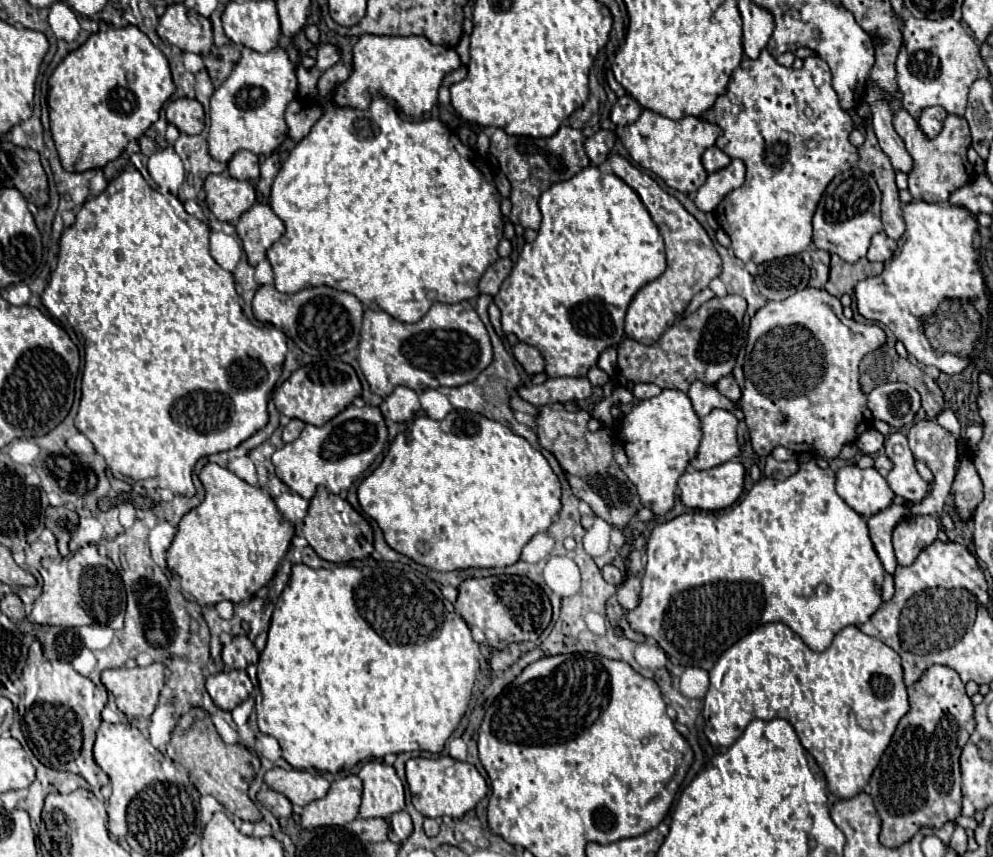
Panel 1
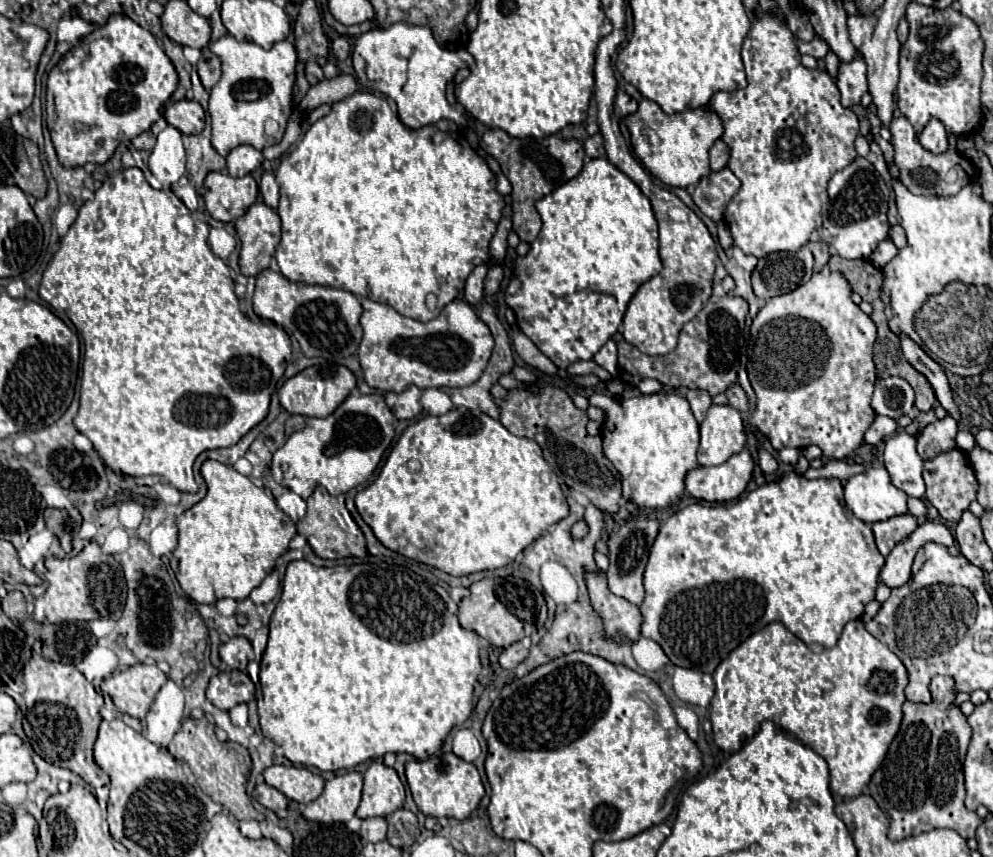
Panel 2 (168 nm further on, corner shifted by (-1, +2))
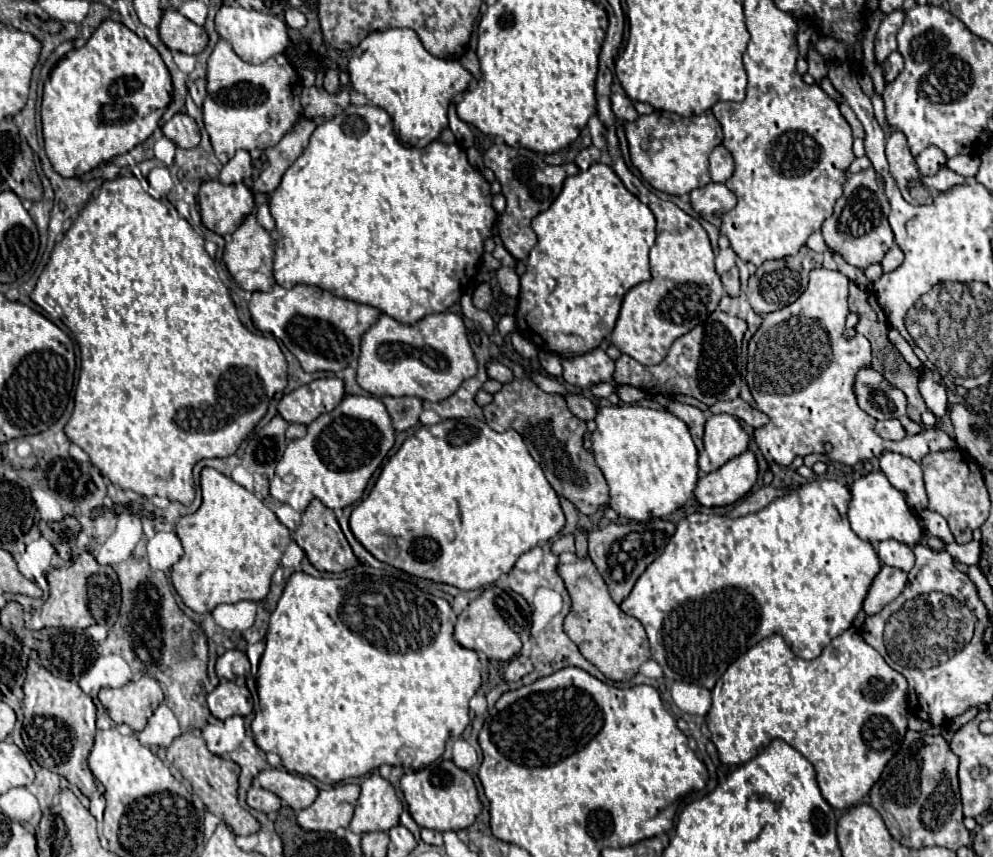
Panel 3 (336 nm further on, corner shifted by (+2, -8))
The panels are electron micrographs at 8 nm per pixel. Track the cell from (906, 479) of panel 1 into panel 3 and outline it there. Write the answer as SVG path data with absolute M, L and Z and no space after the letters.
M885 452L879 460L883 474L887 480L907 496L907 504L915 512L923 512L927 508L927 494L923 486L923 472L917 462L907 456Z

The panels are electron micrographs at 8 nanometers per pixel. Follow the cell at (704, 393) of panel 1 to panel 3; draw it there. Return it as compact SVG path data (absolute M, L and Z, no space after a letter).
M669 402L665 406L667 412L671 412L673 416L677 416L679 420L683 420L693 436L695 446L701 450L703 448L703 426L705 426L705 414L699 408L693 408L689 404L681 404L681 402Z

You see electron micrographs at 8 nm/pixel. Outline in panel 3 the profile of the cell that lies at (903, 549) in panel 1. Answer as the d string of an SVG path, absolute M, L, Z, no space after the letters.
M881 566L881 572L875 576L875 580L863 600L863 612L867 616L877 614L879 610L883 610L883 606L893 602L901 594L905 584L907 584L905 572L901 572L897 568Z

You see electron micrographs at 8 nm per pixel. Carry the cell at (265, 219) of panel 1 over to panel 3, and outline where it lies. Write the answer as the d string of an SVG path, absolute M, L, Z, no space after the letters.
M253 214L247 216L245 222L231 234L231 240L225 244L225 250L223 250L223 262L227 264L227 270L231 272L237 286L247 292L255 292L255 290L267 292L275 284L275 278L273 278L273 238L257 222L257 218Z

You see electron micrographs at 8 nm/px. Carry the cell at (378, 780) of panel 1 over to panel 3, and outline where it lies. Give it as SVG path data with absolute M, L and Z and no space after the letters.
M373 772L361 784L361 796L357 800L349 830L355 834L377 830L387 832L391 826L399 824L401 810L403 804L397 798L395 788L385 778L381 778L379 772Z

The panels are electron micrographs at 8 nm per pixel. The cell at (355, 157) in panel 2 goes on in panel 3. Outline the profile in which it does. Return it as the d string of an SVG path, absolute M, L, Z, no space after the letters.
M347 106L341 114L337 114L331 120L321 122L315 132L311 134L309 146L305 152L293 162L293 166L283 174L279 188L271 194L269 208L271 216L275 218L277 224L277 248L275 248L275 262L273 262L273 276L277 284L283 288L291 288L297 284L309 284L309 286L319 286L323 290L329 290L335 296L359 302L359 304L369 304L395 320L403 324L413 324L421 320L427 314L439 314L445 312L453 302L459 300L463 288L469 284L473 278L475 270L479 270L479 258L483 254L483 242L489 238L493 222L495 222L495 210L491 206L491 192L489 192L489 182L467 162L465 150L459 144L443 144L439 140L431 142L425 148L413 148L413 146L403 146L397 142L391 126L389 114L379 108L379 106Z

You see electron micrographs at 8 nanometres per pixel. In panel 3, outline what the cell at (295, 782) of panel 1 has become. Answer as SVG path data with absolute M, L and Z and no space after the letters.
M267 768L257 774L257 782L285 800L295 812L309 808L317 798L317 788L303 776L291 774L283 768Z

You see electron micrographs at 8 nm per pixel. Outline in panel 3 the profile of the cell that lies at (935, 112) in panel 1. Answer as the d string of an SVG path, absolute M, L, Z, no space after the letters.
M929 146L927 150L923 150L919 156L917 156L917 166L919 166L919 172L925 174L925 176L933 176L943 164L945 164L945 154L935 148L935 146Z

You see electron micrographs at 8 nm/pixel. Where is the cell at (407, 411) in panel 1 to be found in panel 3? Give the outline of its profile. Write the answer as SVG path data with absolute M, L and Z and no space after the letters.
M387 396L387 398L383 398L383 404L385 404L385 408L387 408L389 416L391 416L393 428L397 432L415 426L419 422L419 414L423 412L421 400L411 398L411 396L401 396L401 398Z

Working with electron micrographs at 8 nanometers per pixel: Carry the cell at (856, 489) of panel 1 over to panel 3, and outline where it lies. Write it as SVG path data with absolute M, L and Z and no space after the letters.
M869 472L867 476L861 476L851 486L851 504L849 504L849 522L853 532L871 544L879 544L883 540L897 540L907 546L919 544L923 530L917 522L915 512L907 506L905 494L891 486L887 476L883 472Z

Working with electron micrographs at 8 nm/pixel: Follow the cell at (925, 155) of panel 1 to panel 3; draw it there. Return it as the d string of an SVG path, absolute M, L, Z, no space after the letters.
M893 132L887 138L885 154L889 162L889 174L909 204L931 204L939 194L951 190L955 184L965 184L963 176L947 170L945 166L935 176L923 176L917 170L903 132Z

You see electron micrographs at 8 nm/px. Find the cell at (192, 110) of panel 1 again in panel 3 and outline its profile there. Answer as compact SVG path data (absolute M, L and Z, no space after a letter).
M175 114L163 124L163 134L179 148L195 148L199 144L199 128L187 114Z

